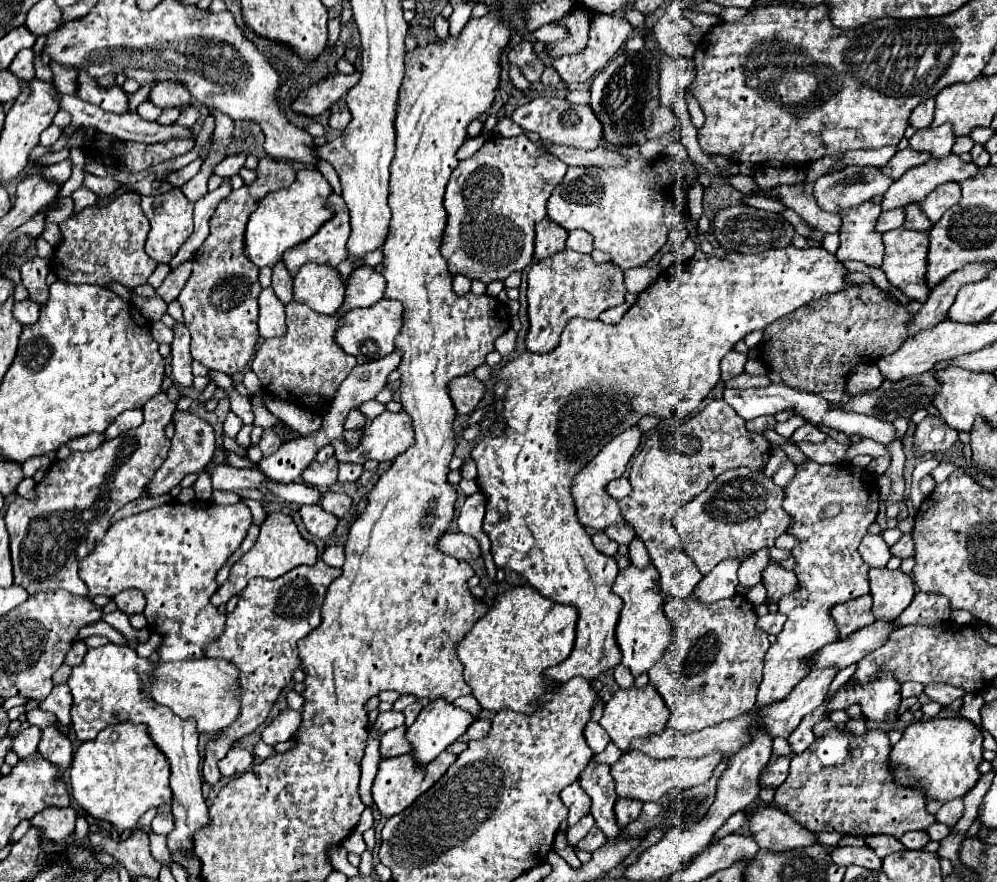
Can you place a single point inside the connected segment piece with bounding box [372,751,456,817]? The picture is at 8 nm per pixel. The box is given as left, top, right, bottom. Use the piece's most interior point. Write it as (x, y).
(396, 786)

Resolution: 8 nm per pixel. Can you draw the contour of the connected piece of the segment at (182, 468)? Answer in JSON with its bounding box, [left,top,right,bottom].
[148,411,216,497]

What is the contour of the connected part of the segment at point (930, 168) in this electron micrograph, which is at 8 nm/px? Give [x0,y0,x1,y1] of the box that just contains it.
[882,155,980,211]

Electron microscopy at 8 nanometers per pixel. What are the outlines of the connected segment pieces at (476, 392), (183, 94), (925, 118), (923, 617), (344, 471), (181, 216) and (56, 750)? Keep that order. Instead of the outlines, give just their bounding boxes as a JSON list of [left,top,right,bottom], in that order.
[[450,375,486,415],[150,83,190,109],[910,99,934,129],[896,593,950,627],[338,463,362,481],[142,189,194,263],[40,725,72,775]]

